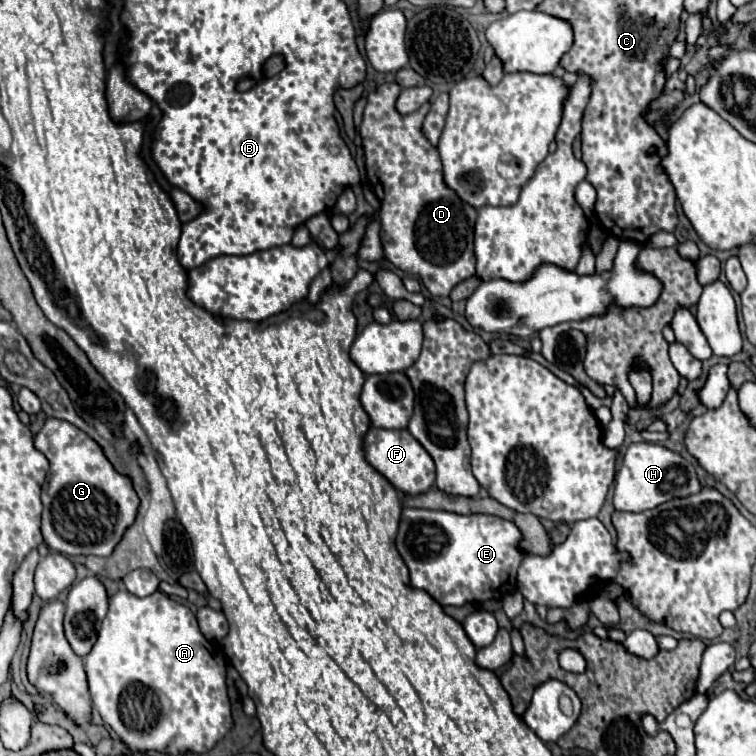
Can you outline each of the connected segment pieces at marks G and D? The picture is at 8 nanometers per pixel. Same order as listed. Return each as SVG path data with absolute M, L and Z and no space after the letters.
M47 418L39 434L35 436L35 448L45 454L49 460L47 480L43 484L41 500L43 500L43 538L49 548L61 552L65 556L107 556L113 554L119 538L127 532L131 522L135 522L135 514L139 510L139 496L133 488L133 480L125 474L119 474L115 466L103 454L103 448L87 436L77 426L63 422L59 418Z
M385 82L377 90L369 92L363 112L363 122L359 126L365 150L367 178L381 202L379 220L381 220L381 238L385 246L385 256L393 266L401 268L405 274L421 278L433 296L449 296L453 286L475 274L473 226L477 212L469 204L461 202L457 194L443 184L441 160L437 148L433 148L421 134L421 124L429 112L430 104L425 103L416 113L403 116L395 110L395 100L399 92L401 86L397 82Z

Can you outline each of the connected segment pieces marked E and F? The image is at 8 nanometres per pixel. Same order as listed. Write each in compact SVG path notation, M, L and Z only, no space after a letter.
M403 508L401 522L399 522L399 534L397 534L397 550L403 556L411 580L409 584L413 588L429 592L441 606L463 606L467 602L485 602L491 598L505 598L511 594L511 590L517 588L517 568L519 562L527 556L521 550L523 534L521 530L499 516L489 514L453 514L443 510L421 510L421 508Z
M371 426L365 434L365 458L403 494L425 494L435 484L435 464L427 450L411 436L409 430L383 430Z

